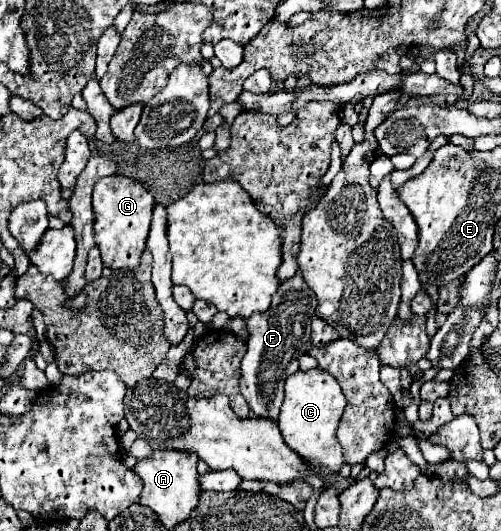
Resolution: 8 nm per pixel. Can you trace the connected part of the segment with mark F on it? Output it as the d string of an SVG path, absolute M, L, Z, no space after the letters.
M301 273L293 279L283 281L281 289L273 295L273 305L265 313L253 313L247 319L251 333L247 341L247 353L241 359L241 393L247 399L255 417L277 421L277 413L283 401L283 385L287 377L299 371L299 357L307 351L311 337L311 317L317 309L315 293L305 285Z

